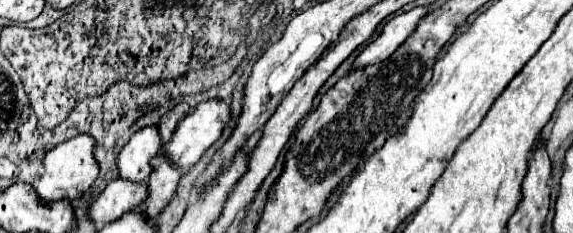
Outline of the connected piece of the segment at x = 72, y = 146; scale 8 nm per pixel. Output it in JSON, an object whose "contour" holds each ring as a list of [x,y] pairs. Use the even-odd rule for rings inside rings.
{"contour":[[[78,134],[76,138],[70,138],[44,156],[44,174],[40,182],[36,184],[36,192],[42,200],[54,202],[54,200],[76,200],[80,198],[92,182],[98,178],[98,162],[94,158],[94,138],[90,134]]]}

